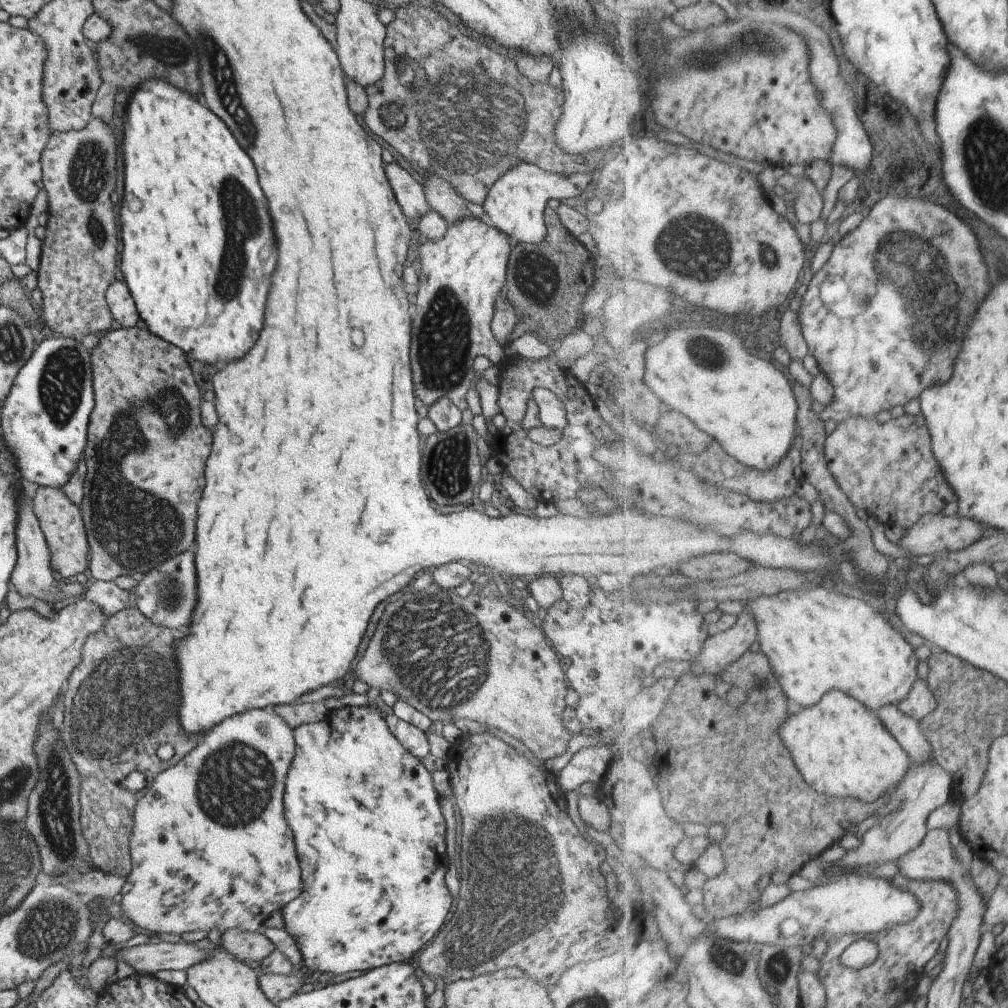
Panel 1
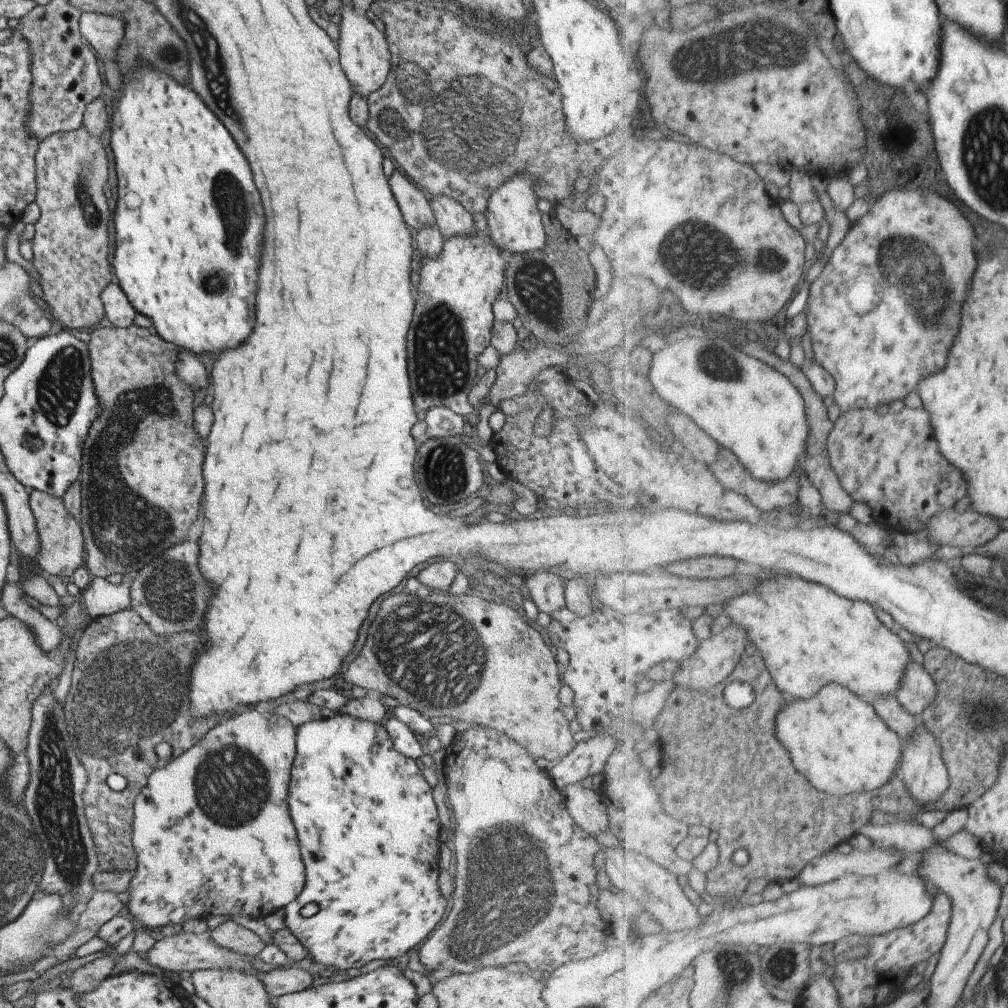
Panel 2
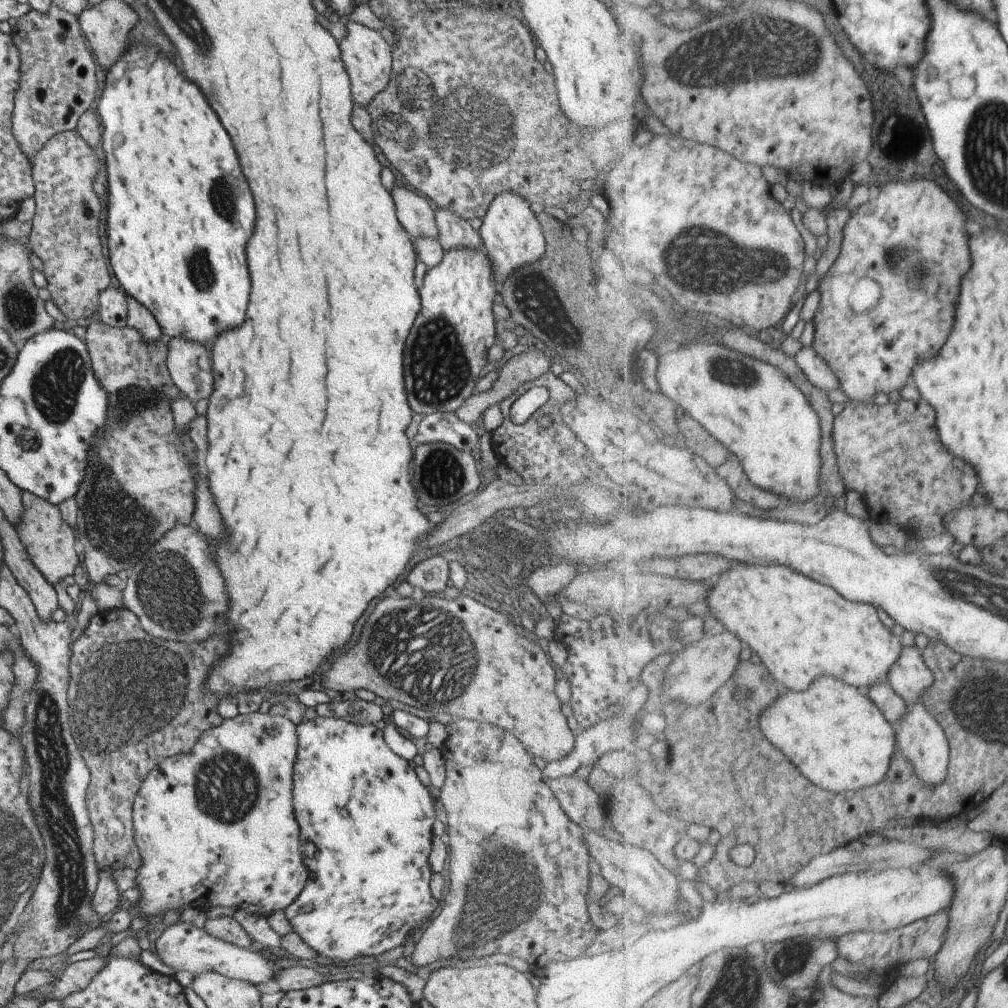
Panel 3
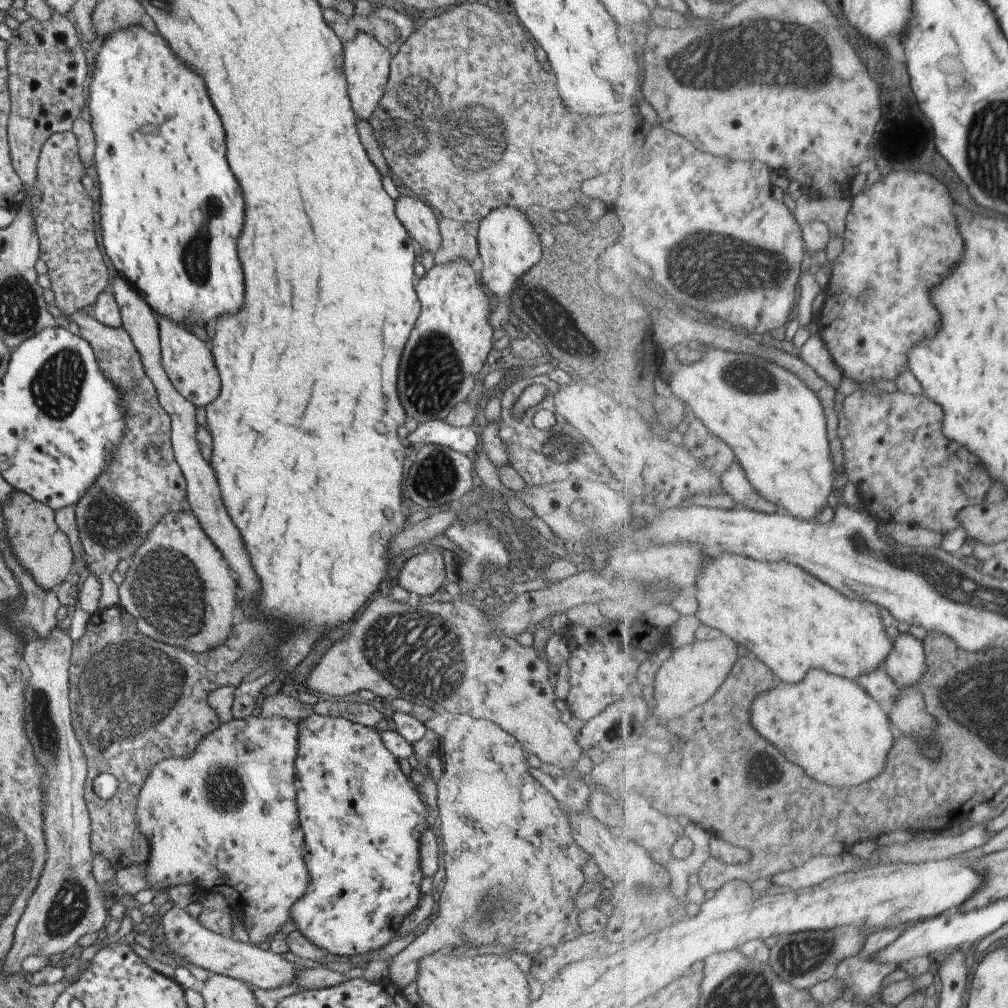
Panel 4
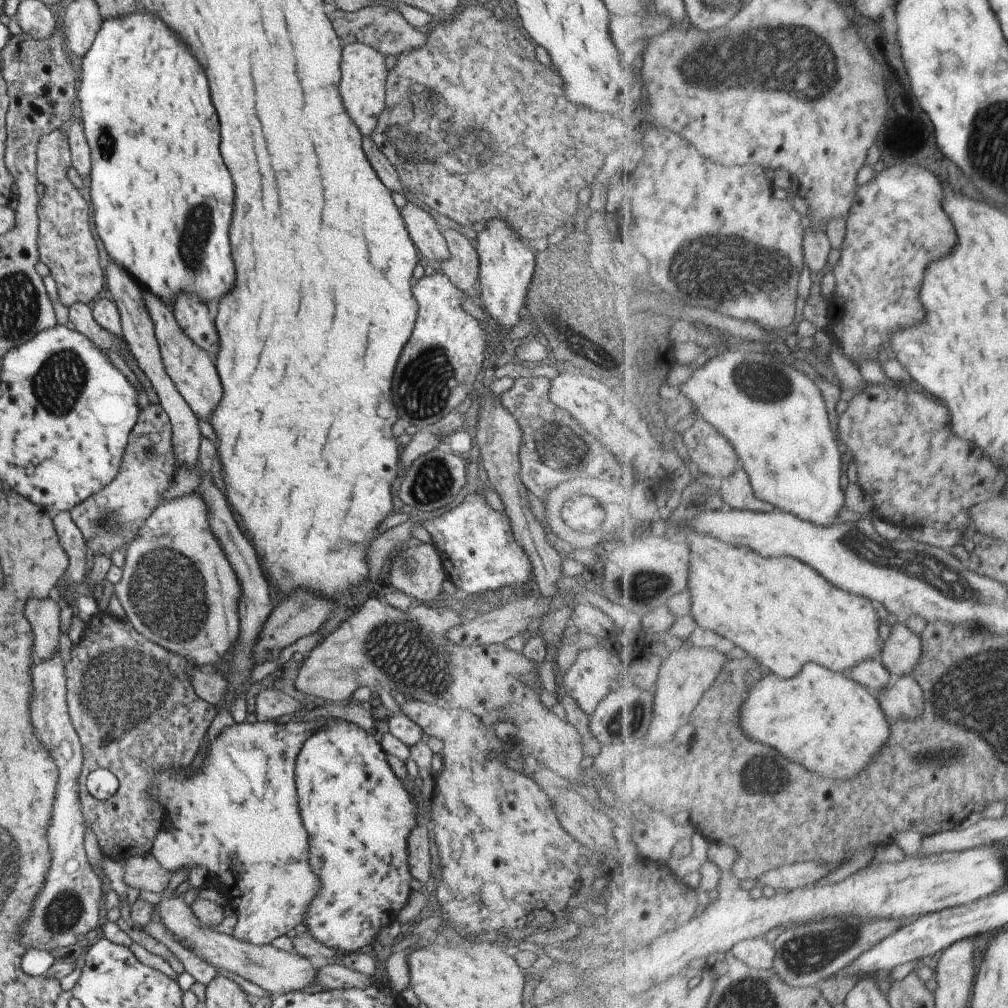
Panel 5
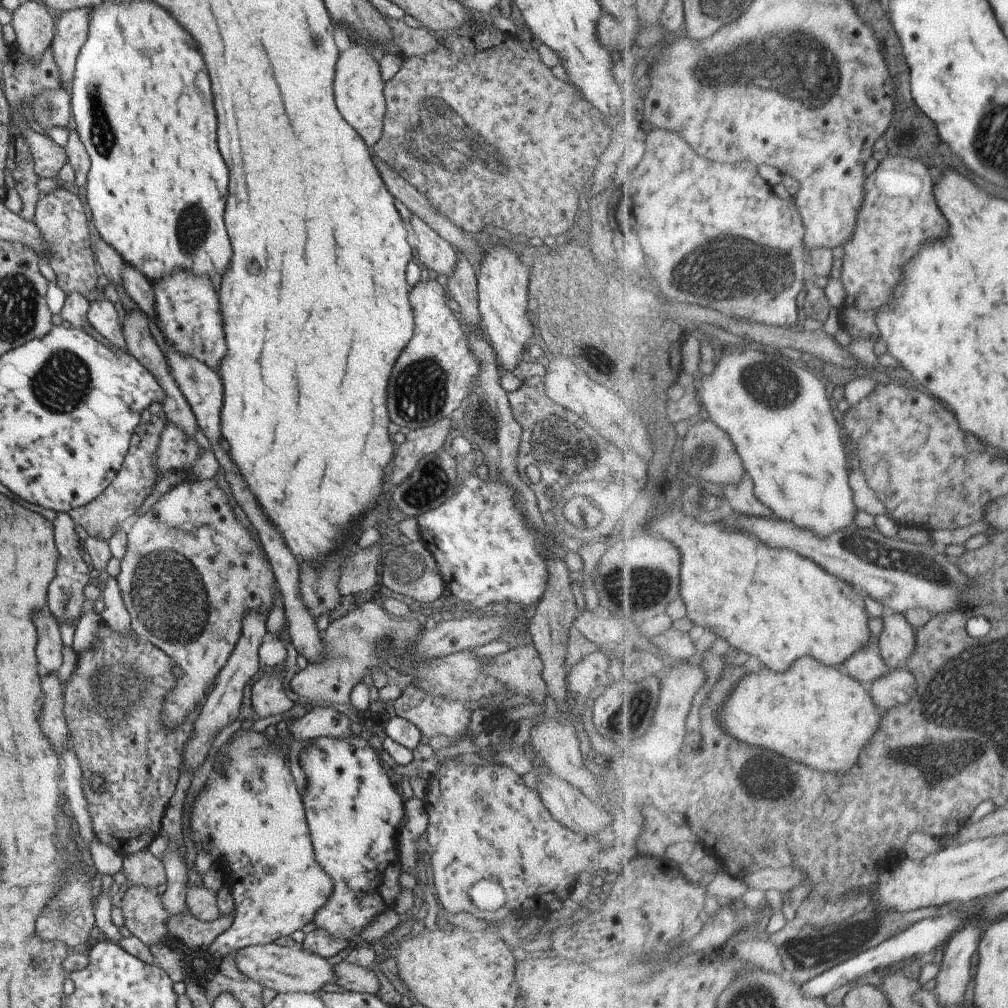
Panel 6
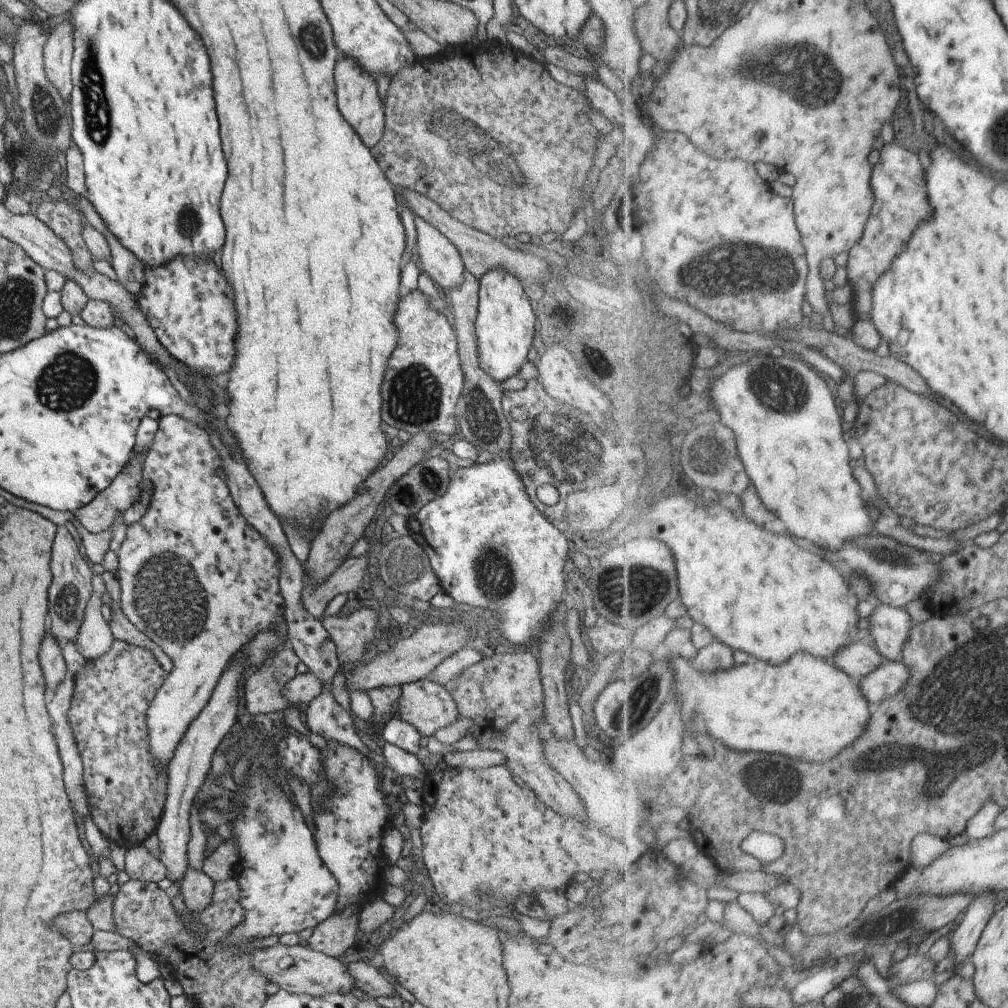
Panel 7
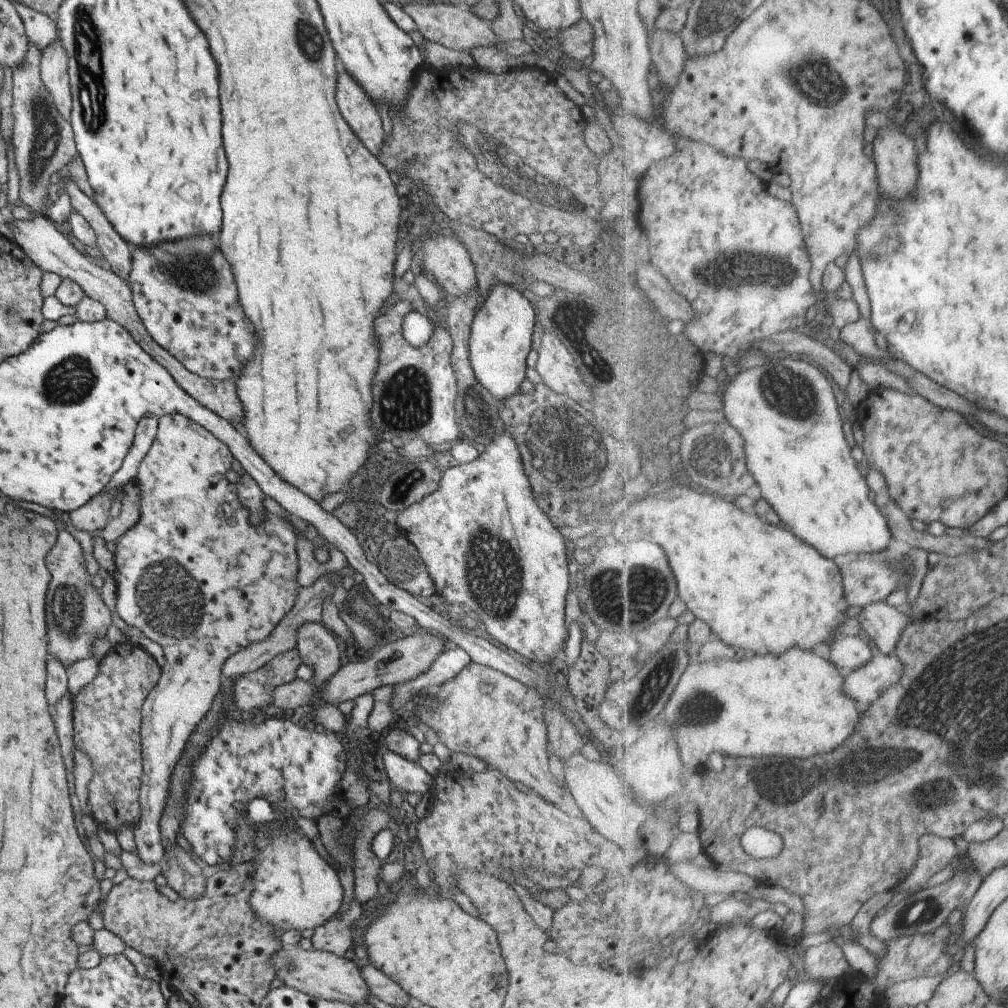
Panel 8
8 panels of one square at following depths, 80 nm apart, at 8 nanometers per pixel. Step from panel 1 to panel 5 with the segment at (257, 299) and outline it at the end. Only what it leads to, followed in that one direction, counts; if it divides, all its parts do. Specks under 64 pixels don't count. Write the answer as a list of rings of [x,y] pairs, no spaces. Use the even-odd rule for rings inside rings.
[[[140,9],[139,12],[129,13],[116,19],[101,21],[99,30],[92,40],[83,59],[77,60],[79,64],[80,80],[76,94],[75,114],[81,121],[82,129],[90,148],[90,174],[89,192],[90,205],[93,206],[93,220],[95,230],[101,244],[103,244],[109,258],[117,266],[125,269],[129,276],[150,295],[158,298],[166,307],[173,305],[177,295],[194,295],[201,303],[220,300],[228,292],[231,292],[235,284],[235,270],[229,250],[229,224],[231,224],[231,210],[233,210],[233,184],[229,178],[229,172],[219,156],[219,124],[215,110],[209,100],[209,88],[207,80],[199,68],[199,64],[193,60],[193,56],[187,52],[183,44],[177,44],[175,36],[161,24],[151,13]]]

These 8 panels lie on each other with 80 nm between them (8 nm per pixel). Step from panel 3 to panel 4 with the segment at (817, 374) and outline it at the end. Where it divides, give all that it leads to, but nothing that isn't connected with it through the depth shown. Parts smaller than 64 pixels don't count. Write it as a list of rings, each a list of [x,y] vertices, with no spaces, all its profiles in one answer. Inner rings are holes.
[[[819,330],[802,345],[799,351],[799,356],[803,359],[803,362],[813,368],[821,378],[824,378],[835,388],[841,386],[844,374],[833,360],[832,354],[827,350]]]

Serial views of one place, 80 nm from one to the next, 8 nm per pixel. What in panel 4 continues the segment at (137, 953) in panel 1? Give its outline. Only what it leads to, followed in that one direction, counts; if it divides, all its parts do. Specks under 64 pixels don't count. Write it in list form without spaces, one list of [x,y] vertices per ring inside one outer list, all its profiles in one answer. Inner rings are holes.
[[[171,907],[159,922],[164,929],[163,944],[167,952],[176,955],[187,965],[193,965],[207,972],[225,975],[243,981],[253,988],[276,988],[283,982],[291,984],[296,979],[299,969],[295,964],[285,961],[280,955],[269,949],[261,950],[251,943],[242,943],[235,938],[221,936],[203,928],[197,919],[191,918],[183,909]]]

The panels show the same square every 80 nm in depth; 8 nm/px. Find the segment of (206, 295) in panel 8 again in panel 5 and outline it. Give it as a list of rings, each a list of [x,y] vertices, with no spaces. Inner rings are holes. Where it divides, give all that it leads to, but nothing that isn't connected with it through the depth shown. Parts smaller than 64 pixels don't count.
[[[177,295],[173,305],[167,305],[177,324],[182,328],[193,344],[206,350],[212,361],[218,347],[215,327],[209,320],[207,303],[201,303],[194,295]]]

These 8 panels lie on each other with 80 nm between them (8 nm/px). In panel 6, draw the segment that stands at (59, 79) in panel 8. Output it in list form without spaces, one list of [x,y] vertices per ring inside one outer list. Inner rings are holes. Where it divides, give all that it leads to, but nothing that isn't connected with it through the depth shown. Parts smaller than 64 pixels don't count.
[[[84,6],[62,12],[54,26],[54,37],[49,48],[58,66],[60,81],[64,82],[67,89],[77,53],[87,36],[90,8],[91,6]]]

